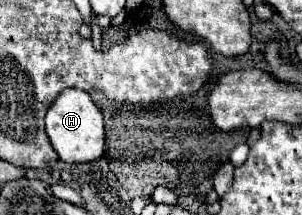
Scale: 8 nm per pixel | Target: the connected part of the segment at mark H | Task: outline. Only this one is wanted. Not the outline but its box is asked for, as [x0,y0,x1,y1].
[45,89,105,163]

